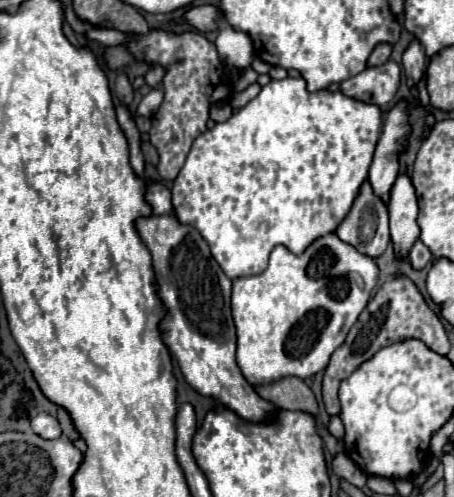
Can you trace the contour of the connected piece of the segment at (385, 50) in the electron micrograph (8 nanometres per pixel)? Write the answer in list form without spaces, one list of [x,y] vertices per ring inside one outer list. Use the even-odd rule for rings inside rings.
[[[380,43],[380,45],[376,45],[374,51],[372,51],[372,55],[370,55],[370,59],[368,59],[368,65],[374,67],[374,65],[382,65],[382,63],[386,63],[386,61],[390,59],[390,53],[392,53],[392,45],[388,45],[388,43]]]

